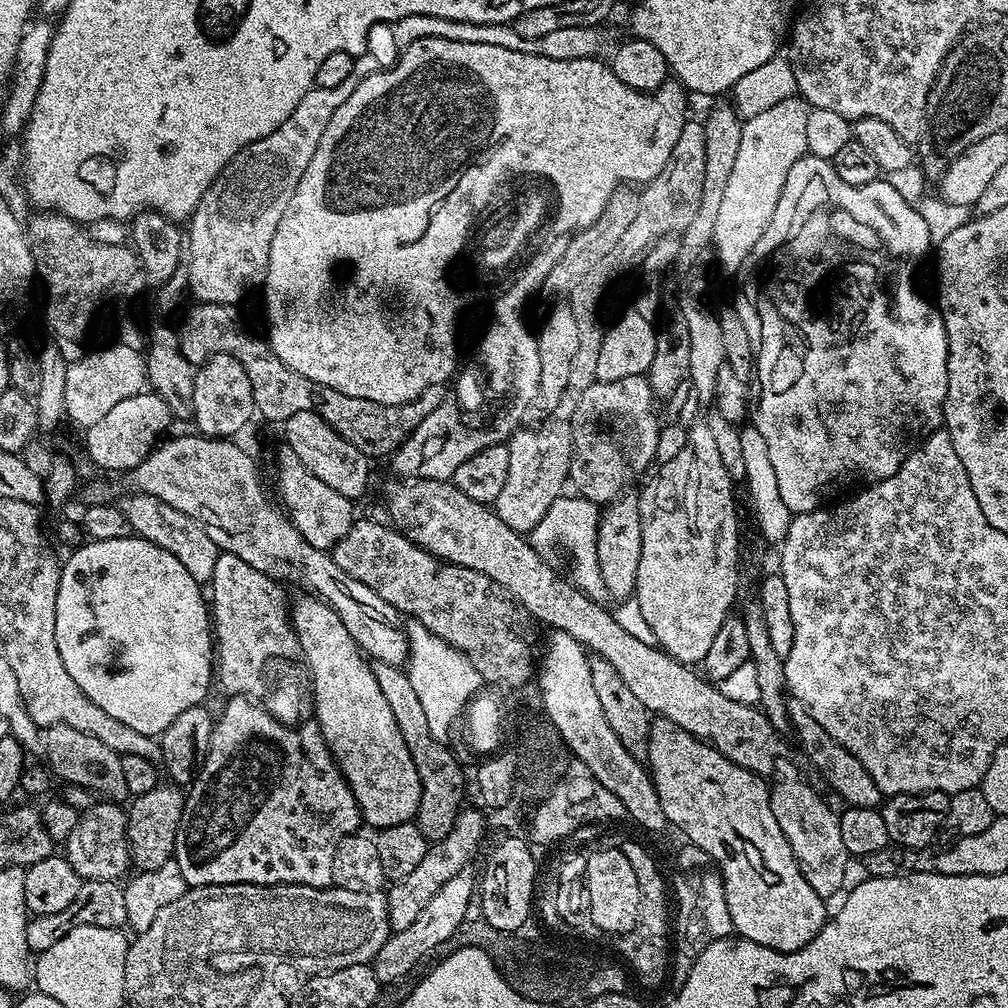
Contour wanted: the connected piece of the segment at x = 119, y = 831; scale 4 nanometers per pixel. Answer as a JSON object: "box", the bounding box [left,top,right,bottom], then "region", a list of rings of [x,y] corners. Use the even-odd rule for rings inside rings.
{"box":[63,802,130,880],"region":[[[96,802],[88,813],[81,815],[68,839],[63,841],[63,855],[74,866],[74,870],[84,880],[121,879],[127,868],[130,868],[128,854],[128,814],[119,803]],[[121,808],[121,809],[120,809]]]}

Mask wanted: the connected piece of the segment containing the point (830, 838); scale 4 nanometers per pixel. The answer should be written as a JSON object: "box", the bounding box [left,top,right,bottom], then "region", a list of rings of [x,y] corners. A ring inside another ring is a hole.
{"box":[768,758,850,898],"region":[[[787,758],[776,761],[768,801],[786,842],[790,842],[790,850],[806,882],[810,882],[810,890],[825,898],[831,898],[835,892],[839,893],[842,889],[842,874],[850,859],[846,845],[842,842],[839,815],[828,809],[827,802],[820,800],[819,794],[800,777],[799,770]]]}

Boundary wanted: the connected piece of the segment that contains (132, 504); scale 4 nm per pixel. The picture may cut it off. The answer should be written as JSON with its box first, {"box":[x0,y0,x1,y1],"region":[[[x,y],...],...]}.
{"box":[122,494,220,586],"region":[[[131,494],[122,501],[122,507],[126,518],[130,522],[133,533],[141,540],[148,540],[151,544],[157,544],[162,550],[174,554],[182,566],[196,579],[197,584],[204,586],[211,581],[214,574],[214,564],[218,562],[220,547],[213,542],[210,534],[190,514],[182,514],[182,510],[174,510],[174,506],[168,506],[153,496],[143,494]]]}

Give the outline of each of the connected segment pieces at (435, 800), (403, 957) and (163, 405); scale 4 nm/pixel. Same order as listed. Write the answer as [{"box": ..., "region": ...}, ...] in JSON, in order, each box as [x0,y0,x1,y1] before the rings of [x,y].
[{"box":[372,662,465,842],"region":[[[376,662],[372,664],[372,673],[378,678],[378,686],[381,687],[390,710],[394,710],[394,722],[398,722],[398,730],[402,730],[402,742],[406,742],[406,750],[410,750],[414,758],[414,766],[418,770],[420,808],[416,812],[414,822],[429,842],[444,840],[446,834],[450,834],[465,803],[463,802],[465,769],[456,759],[451,747],[431,734],[425,709],[421,699],[418,698],[417,691],[411,685],[407,671],[394,664]]]},{"box":[370,870,478,985],"region":[[[465,870],[450,878],[450,882],[446,882],[446,886],[442,886],[442,890],[438,890],[438,894],[430,898],[430,902],[426,902],[422,914],[418,914],[418,918],[414,918],[414,922],[410,922],[406,930],[389,935],[382,950],[378,950],[378,954],[370,961],[381,985],[408,978],[404,976],[410,975],[419,966],[423,956],[430,955],[439,944],[446,943],[448,939],[451,941],[455,937],[458,926],[464,921],[466,906],[470,906],[478,888],[477,877],[472,877],[470,873],[471,871]]]},{"box":[83,390,168,473],"region":[[[143,390],[111,407],[98,422],[94,422],[94,426],[87,428],[83,433],[84,444],[94,463],[108,472],[127,473],[137,468],[157,447],[158,441],[165,435],[163,432],[168,428],[168,420],[168,403],[155,392]]]}]

